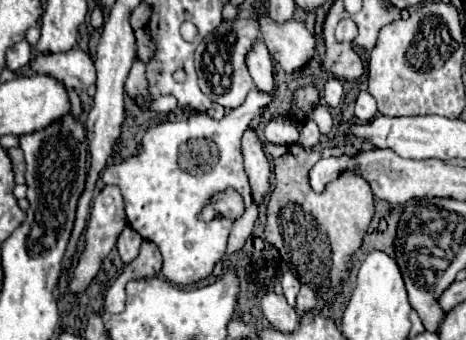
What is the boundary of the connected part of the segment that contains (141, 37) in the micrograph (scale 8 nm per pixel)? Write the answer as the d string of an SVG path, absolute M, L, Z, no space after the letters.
M138 28L136 30L136 44L138 44L138 60L142 60L144 64L150 62L150 58L156 54L156 42L152 40L150 32L146 28Z

